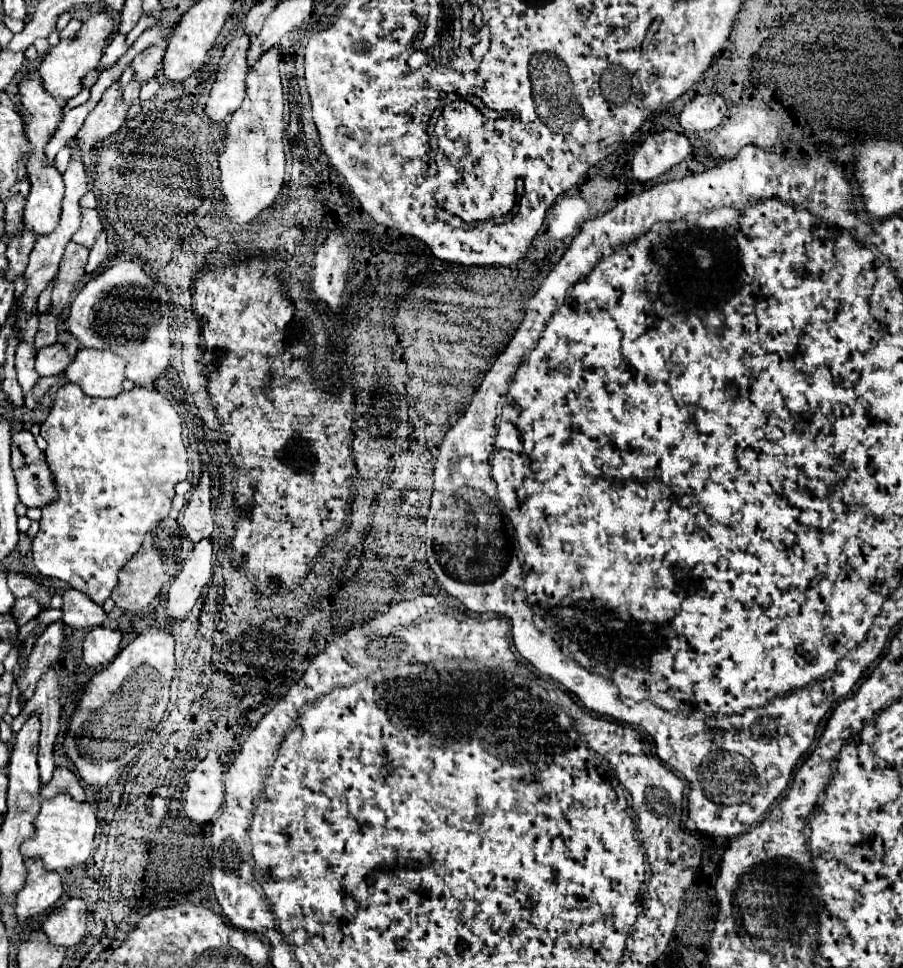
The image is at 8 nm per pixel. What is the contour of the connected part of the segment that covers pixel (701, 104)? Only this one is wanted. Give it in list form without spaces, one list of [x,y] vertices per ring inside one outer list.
[[[718,94],[696,96],[684,106],[678,122],[686,132],[704,132],[720,124],[726,114],[726,100]]]

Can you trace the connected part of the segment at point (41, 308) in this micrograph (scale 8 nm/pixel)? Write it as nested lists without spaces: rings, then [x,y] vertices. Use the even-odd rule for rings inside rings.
[[[52,280],[50,286],[40,294],[40,298],[38,298],[38,312],[40,312],[40,314],[50,310],[50,304],[52,304],[50,300],[52,300],[52,290],[54,290],[54,286],[56,286],[56,280]]]

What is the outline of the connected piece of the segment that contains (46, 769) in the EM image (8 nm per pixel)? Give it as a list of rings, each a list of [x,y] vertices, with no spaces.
[[[48,670],[48,674],[44,674],[44,678],[38,682],[34,696],[14,718],[14,722],[18,722],[18,730],[30,716],[38,716],[40,720],[38,766],[40,766],[40,778],[44,776],[44,780],[50,782],[52,772],[56,768],[52,750],[58,736],[58,720],[60,720],[60,688],[54,670]]]

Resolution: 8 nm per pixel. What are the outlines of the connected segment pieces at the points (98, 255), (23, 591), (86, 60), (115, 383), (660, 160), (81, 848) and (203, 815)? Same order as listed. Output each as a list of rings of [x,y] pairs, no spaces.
[[[102,230],[96,238],[96,244],[92,246],[90,250],[90,258],[88,258],[88,264],[86,264],[86,272],[94,272],[102,260],[106,258],[106,252],[108,252],[108,242],[106,242],[106,232]]]
[[[8,572],[8,588],[12,590],[12,594],[16,598],[20,598],[20,596],[36,596],[36,598],[42,600],[42,608],[48,606],[50,596],[46,594],[46,590],[42,590],[34,580],[30,580],[24,574],[12,574],[12,572]]]
[[[94,14],[90,16],[82,28],[80,28],[80,36],[74,36],[74,38],[64,38],[58,46],[54,46],[42,60],[38,72],[40,72],[40,78],[44,82],[44,90],[54,96],[54,98],[60,98],[60,100],[70,100],[74,98],[82,86],[80,86],[80,80],[84,78],[84,74],[92,68],[98,66],[98,60],[102,58],[102,50],[106,48],[108,44],[108,38],[112,34],[112,18],[108,14]]]
[[[82,348],[64,374],[68,382],[78,384],[84,394],[112,398],[122,392],[124,366],[124,360],[110,350]]]
[[[664,130],[652,134],[644,140],[632,160],[632,174],[636,180],[654,180],[674,166],[678,166],[686,156],[692,154],[692,144],[684,134]]]
[[[58,794],[56,798],[42,802],[42,810],[36,818],[36,838],[24,842],[24,856],[40,858],[46,870],[66,870],[80,866],[92,854],[96,828],[98,820],[90,804],[76,802],[70,794]]]
[[[208,754],[188,778],[186,814],[196,822],[210,822],[224,800],[222,762],[216,754]]]

